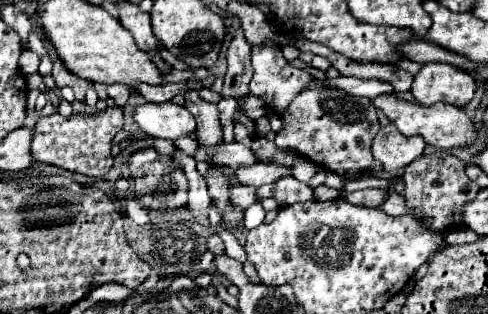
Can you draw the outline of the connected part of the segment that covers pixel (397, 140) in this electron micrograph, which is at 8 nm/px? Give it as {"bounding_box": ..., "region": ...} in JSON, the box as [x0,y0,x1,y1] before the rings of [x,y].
{"bounding_box":[372,125,424,171],"region":[[[394,125],[382,127],[372,143],[372,153],[376,161],[382,163],[382,171],[396,171],[410,165],[416,157],[424,153],[424,139],[420,135],[406,137]]]}

